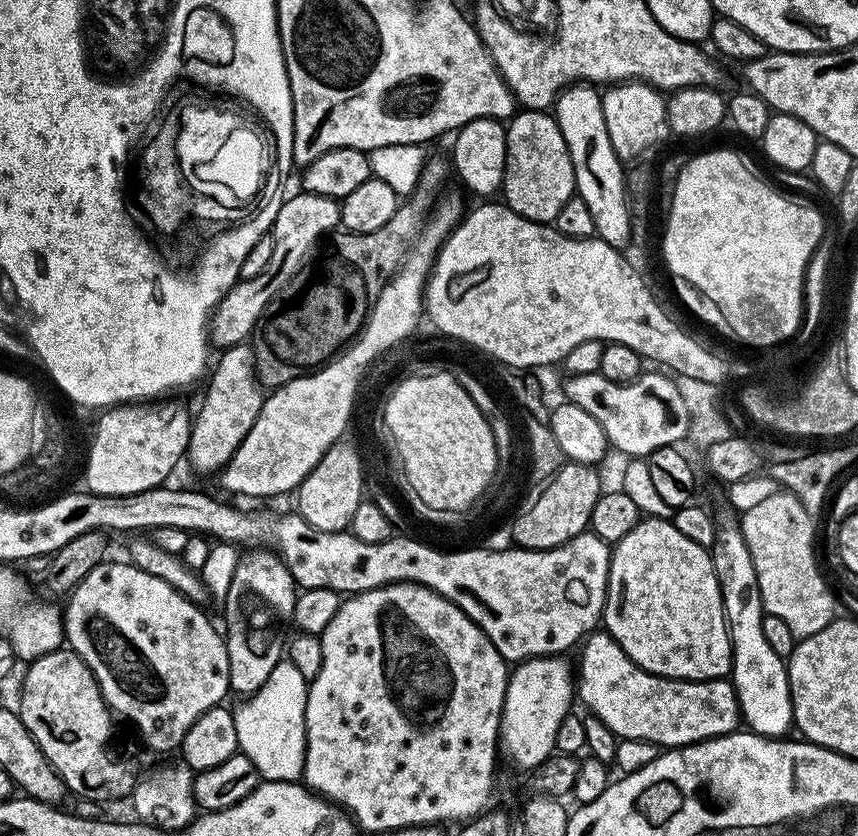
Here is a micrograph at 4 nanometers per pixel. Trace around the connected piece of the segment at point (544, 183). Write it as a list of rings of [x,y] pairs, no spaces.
[[[544,110],[517,111],[506,124],[503,203],[513,208],[524,220],[532,220],[536,224],[551,225],[558,218],[558,210],[562,210],[562,206],[566,206],[568,199],[575,195],[574,162],[570,162],[570,150],[566,146],[566,138],[562,138],[562,130],[558,126],[555,115]]]

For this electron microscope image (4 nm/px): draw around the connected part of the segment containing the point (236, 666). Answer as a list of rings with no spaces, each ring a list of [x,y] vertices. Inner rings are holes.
[[[248,550],[239,557],[229,592],[222,601],[222,635],[228,651],[228,687],[240,698],[251,698],[280,664],[286,648],[280,627],[291,621],[297,595],[298,585],[277,553]]]

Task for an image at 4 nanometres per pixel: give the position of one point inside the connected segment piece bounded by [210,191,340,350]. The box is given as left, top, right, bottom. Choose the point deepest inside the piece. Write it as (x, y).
(302, 221)

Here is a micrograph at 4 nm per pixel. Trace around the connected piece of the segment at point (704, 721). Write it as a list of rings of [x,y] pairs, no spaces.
[[[596,630],[591,633],[579,645],[580,665],[577,663],[574,668],[574,692],[580,700],[585,704],[587,711],[597,716],[613,734],[620,740],[645,740],[657,746],[663,746],[665,749],[680,748],[683,744],[697,744],[699,740],[712,740],[715,736],[725,736],[731,732],[737,731],[741,727],[742,717],[740,715],[740,703],[736,697],[736,689],[732,687],[727,679],[718,680],[670,680],[666,676],[655,676],[652,672],[642,670],[632,661],[629,656],[624,653],[622,646],[618,646],[618,642],[612,638],[612,635],[606,630]]]

